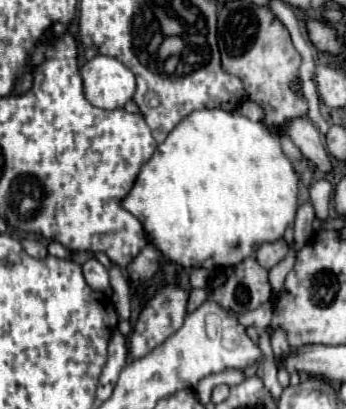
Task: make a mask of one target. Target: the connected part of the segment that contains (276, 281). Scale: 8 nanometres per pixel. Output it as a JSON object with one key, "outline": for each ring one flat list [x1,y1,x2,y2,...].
{"outline":[[289,246,291,250,289,250,289,254,285,256,285,260,283,262,279,262,277,266,273,266,271,270,269,270,269,282,271,282,271,288,273,288,273,296,277,296,277,292,281,290,281,286,283,286,283,282,285,282,285,276,289,274,289,270,293,268,293,264,295,264,295,250,293,250,293,246]]}

